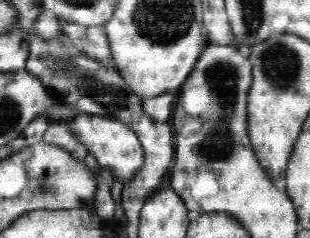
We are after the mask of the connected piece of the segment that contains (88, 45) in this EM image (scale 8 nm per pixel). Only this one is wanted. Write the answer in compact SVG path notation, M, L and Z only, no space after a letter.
M61 22L60 28L65 37L69 37L88 59L95 59L99 66L104 65L105 68L113 65L113 53L104 26L87 27L78 23Z

